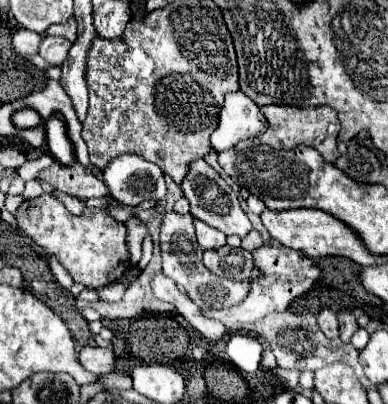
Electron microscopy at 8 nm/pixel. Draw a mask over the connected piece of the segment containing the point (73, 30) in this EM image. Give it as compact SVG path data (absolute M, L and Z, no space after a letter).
M71 17L67 23L59 23L59 25L49 27L47 35L61 35L61 37L69 39L71 43L75 43L75 39L77 39L77 21L75 21L75 17Z

